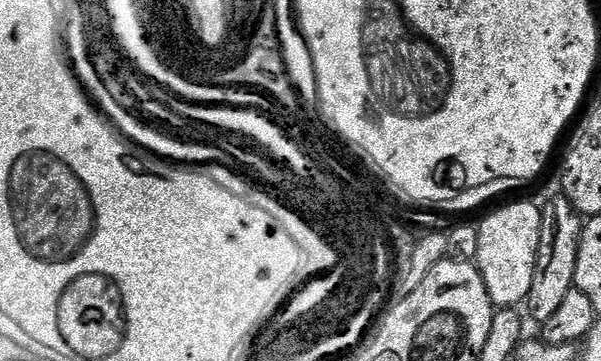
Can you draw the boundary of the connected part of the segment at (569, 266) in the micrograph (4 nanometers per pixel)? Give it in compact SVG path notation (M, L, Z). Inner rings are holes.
M557 196L551 200L547 206L541 207L542 227L540 228L540 248L538 249L538 259L536 260L536 272L532 276L532 288L527 296L524 306L530 309L532 317L538 324L544 324L560 309L560 304L568 296L570 290L575 289L574 277L576 276L576 260L578 259L578 241L582 238L583 219L580 217L573 204L564 196Z

